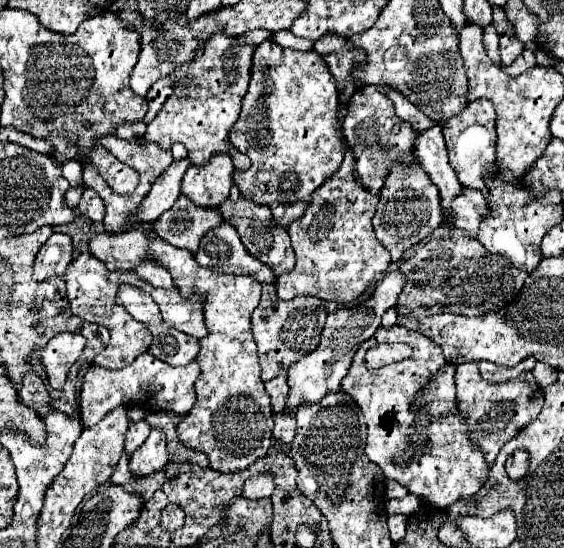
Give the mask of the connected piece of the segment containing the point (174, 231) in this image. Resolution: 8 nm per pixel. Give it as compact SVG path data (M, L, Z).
M180 195L176 205L154 223L154 231L170 245L196 253L200 239L220 221L218 209L200 209Z

